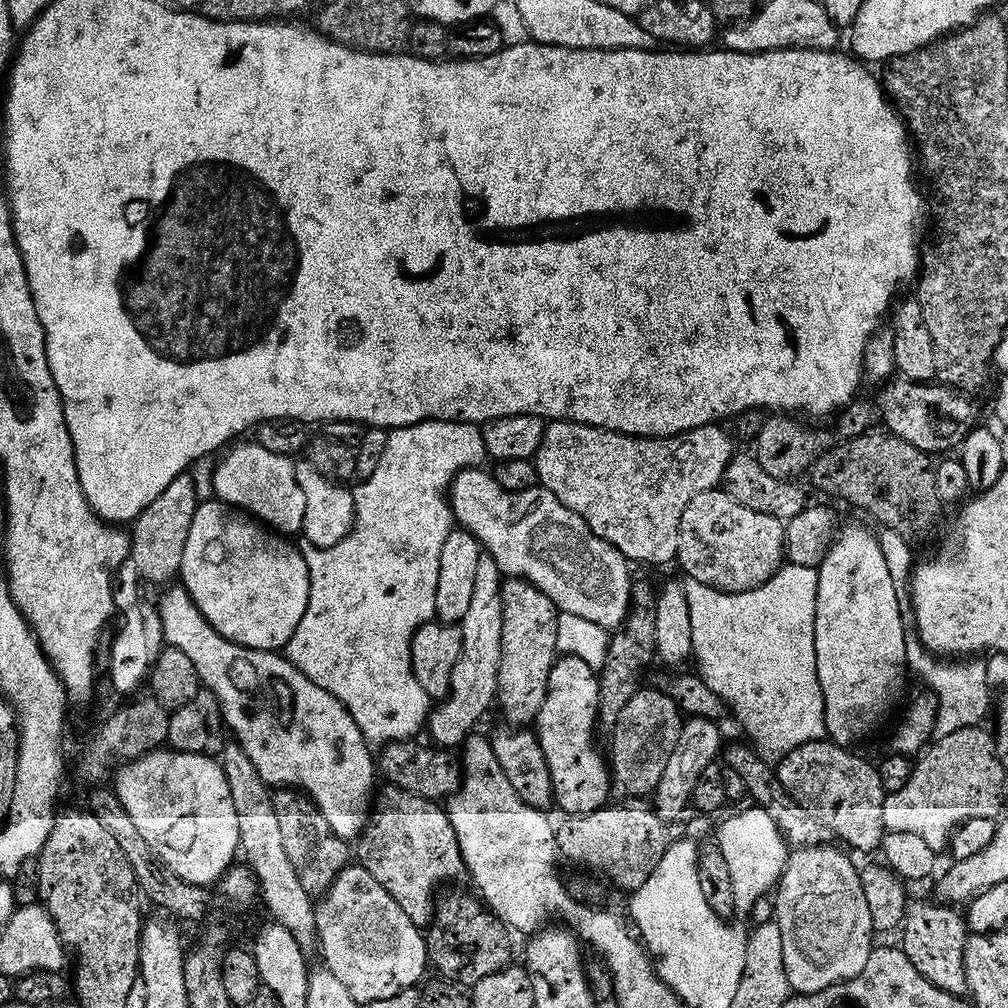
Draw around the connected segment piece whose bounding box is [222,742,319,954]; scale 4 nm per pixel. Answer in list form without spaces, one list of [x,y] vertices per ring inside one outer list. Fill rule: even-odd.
[[[230,742],[225,745],[222,763],[230,782],[235,809],[238,811],[241,851],[243,855],[246,854],[245,861],[256,877],[261,901],[264,900],[272,914],[271,919],[289,930],[299,948],[310,954],[319,947],[317,907],[313,895],[306,891],[302,880],[298,878],[298,872],[286,852],[286,846],[283,845],[282,826],[279,825],[273,791],[258,774],[258,770],[239,743]]]

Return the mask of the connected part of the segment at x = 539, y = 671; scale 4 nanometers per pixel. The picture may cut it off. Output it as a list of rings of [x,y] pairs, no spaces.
[[[508,578],[502,590],[502,666],[498,670],[498,708],[504,711],[503,718],[512,726],[528,726],[535,721],[548,694],[548,683],[553,667],[558,661],[558,620],[560,612],[556,604],[525,580]]]

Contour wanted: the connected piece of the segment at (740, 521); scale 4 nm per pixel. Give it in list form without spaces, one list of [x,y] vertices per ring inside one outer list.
[[[724,490],[703,492],[698,494],[686,506],[682,514],[682,526],[678,534],[678,554],[676,560],[684,567],[689,581],[717,588],[720,592],[738,593],[753,591],[776,577],[776,573],[786,564],[784,550],[784,533],[786,524],[776,517],[747,509],[742,503],[735,501]]]

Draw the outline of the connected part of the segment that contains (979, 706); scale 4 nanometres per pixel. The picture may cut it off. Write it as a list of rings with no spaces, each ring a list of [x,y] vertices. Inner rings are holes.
[[[914,632],[908,633],[907,636],[907,664],[909,673],[914,677],[922,680],[928,687],[929,691],[937,699],[937,715],[935,722],[934,734],[937,739],[942,737],[949,737],[950,734],[957,733],[958,730],[964,730],[968,728],[979,727],[983,722],[984,718],[992,710],[992,701],[994,694],[991,693],[992,687],[988,680],[988,661],[984,658],[970,658],[968,662],[953,662],[950,660],[943,660],[939,657],[936,657],[933,653],[929,652],[923,643],[921,643],[919,635]]]

